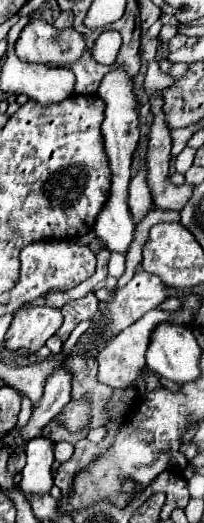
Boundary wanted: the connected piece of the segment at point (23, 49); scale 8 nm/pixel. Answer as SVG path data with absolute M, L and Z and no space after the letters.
M30 20L16 40L16 56L30 64L74 64L86 52L86 38L74 26L58 30L44 20Z

